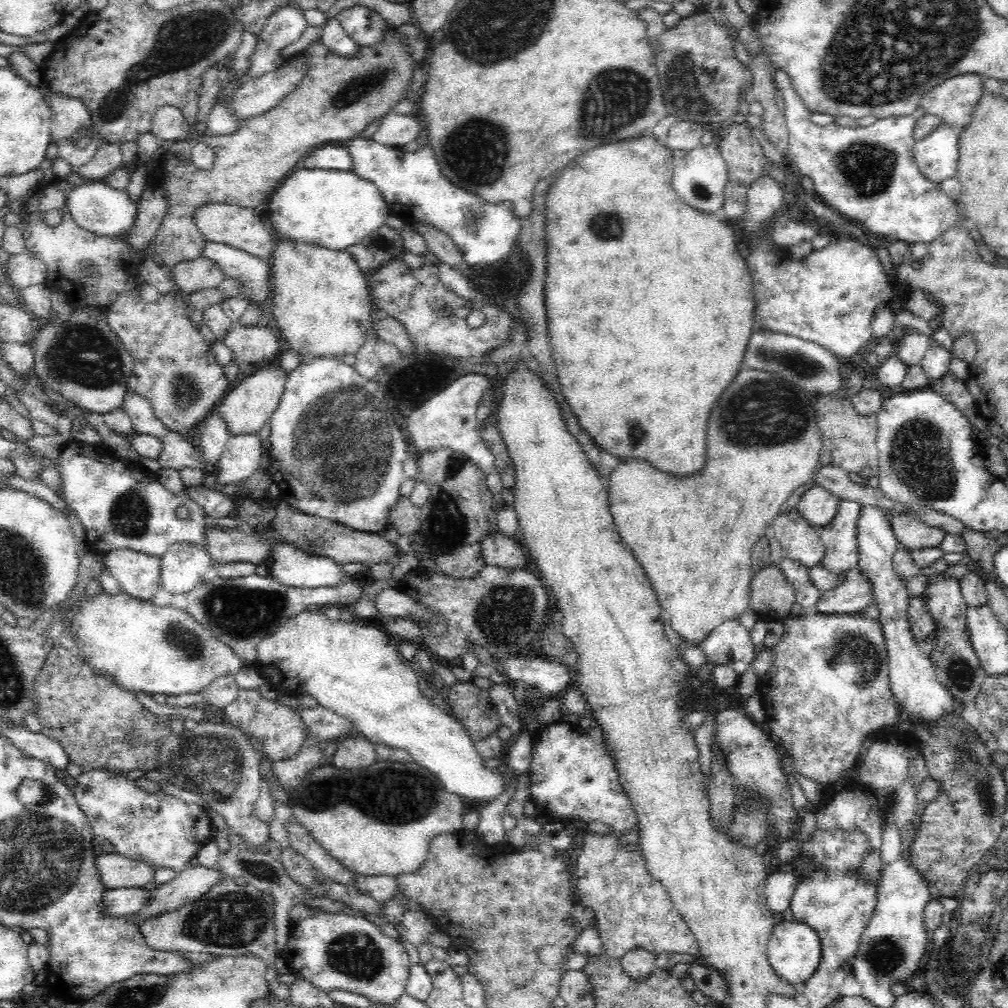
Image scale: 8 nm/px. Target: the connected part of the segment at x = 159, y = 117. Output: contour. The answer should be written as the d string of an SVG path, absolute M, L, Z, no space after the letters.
M163 106L153 116L150 132L159 140L179 140L192 134L193 126L186 122L181 110L175 106Z

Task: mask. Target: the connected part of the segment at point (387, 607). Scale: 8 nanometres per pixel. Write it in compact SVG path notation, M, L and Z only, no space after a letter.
M396 586L380 591L375 603L380 611L380 616L395 614L396 616L405 616L416 623L420 622L418 616L424 612L420 603L416 603L408 594L398 591Z

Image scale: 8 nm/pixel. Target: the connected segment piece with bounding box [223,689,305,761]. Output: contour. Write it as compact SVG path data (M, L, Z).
M241 689L238 699L223 708L223 711L232 726L236 726L259 743L259 748L267 754L268 761L292 758L305 737L302 716L298 715L296 709L288 707L278 700L267 700L260 696L257 690Z

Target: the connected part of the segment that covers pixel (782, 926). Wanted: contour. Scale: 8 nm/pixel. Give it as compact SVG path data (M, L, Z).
M783 920L775 925L767 944L767 957L775 973L792 984L805 983L816 972L822 958L822 941L811 926Z

